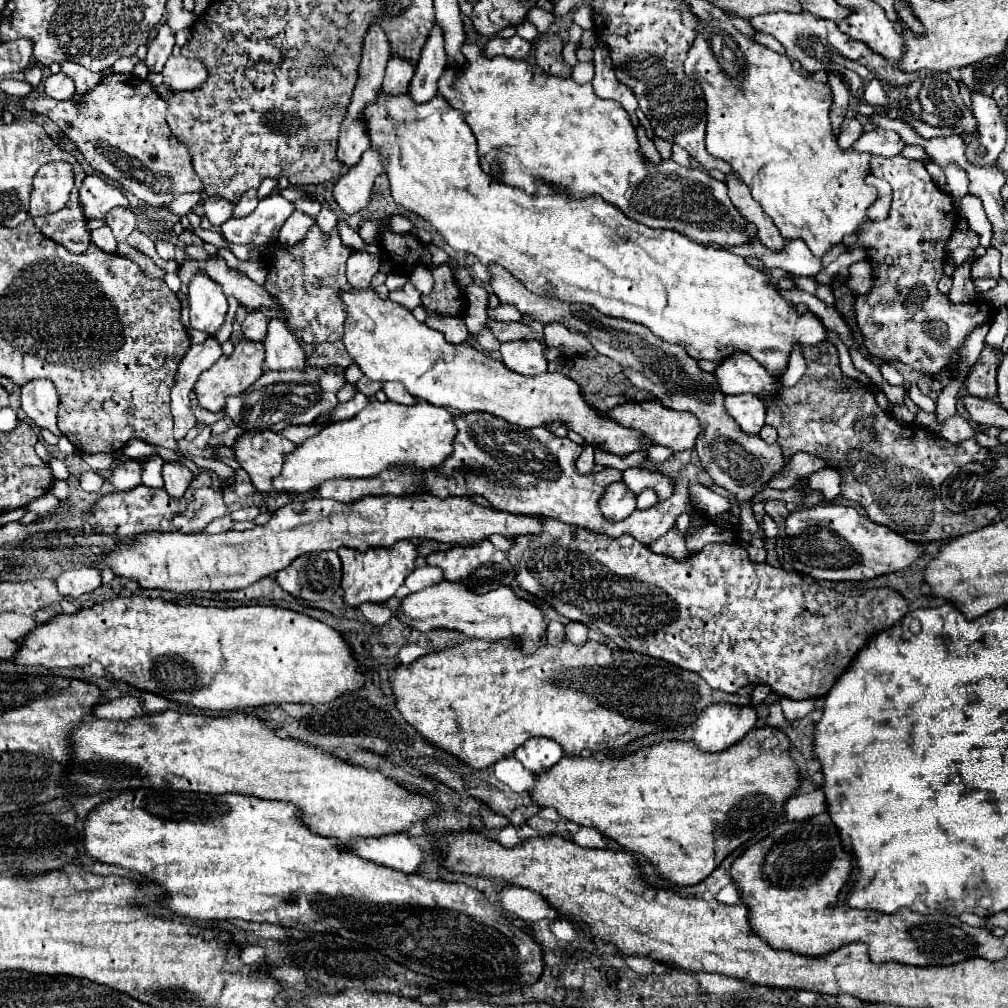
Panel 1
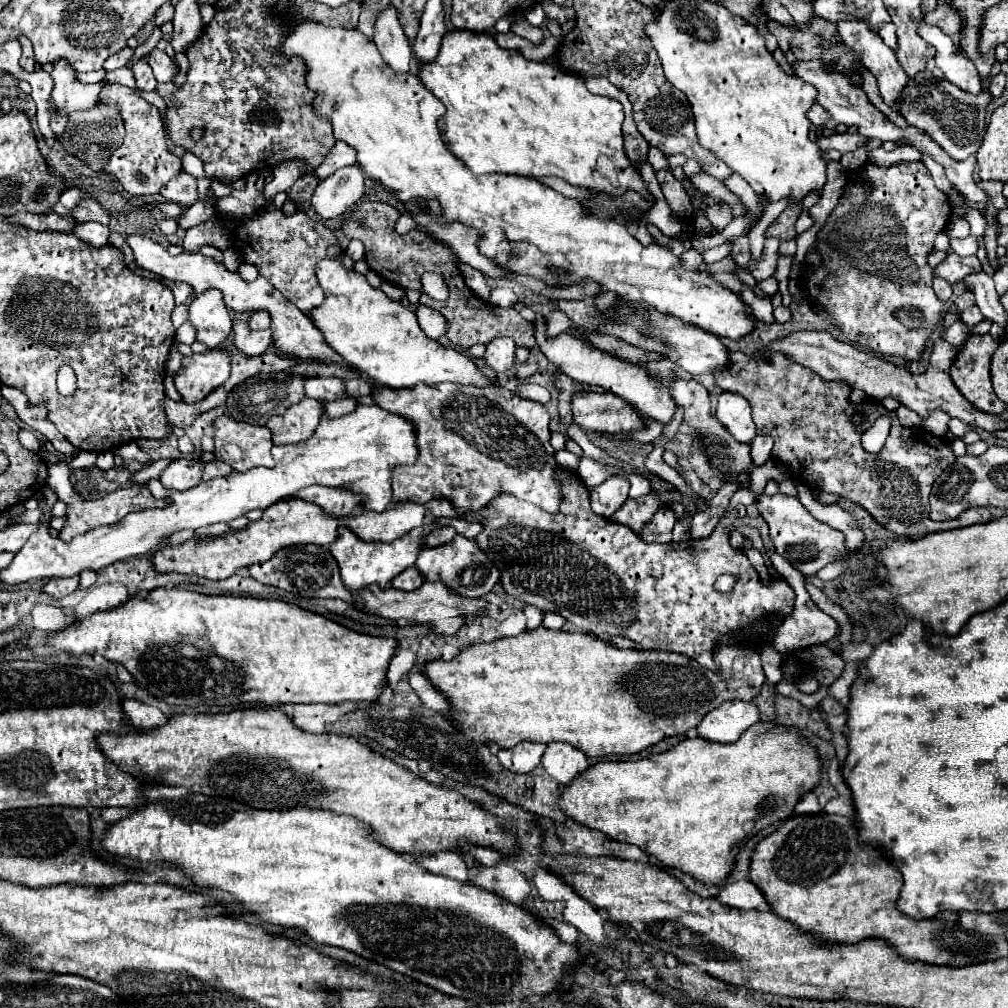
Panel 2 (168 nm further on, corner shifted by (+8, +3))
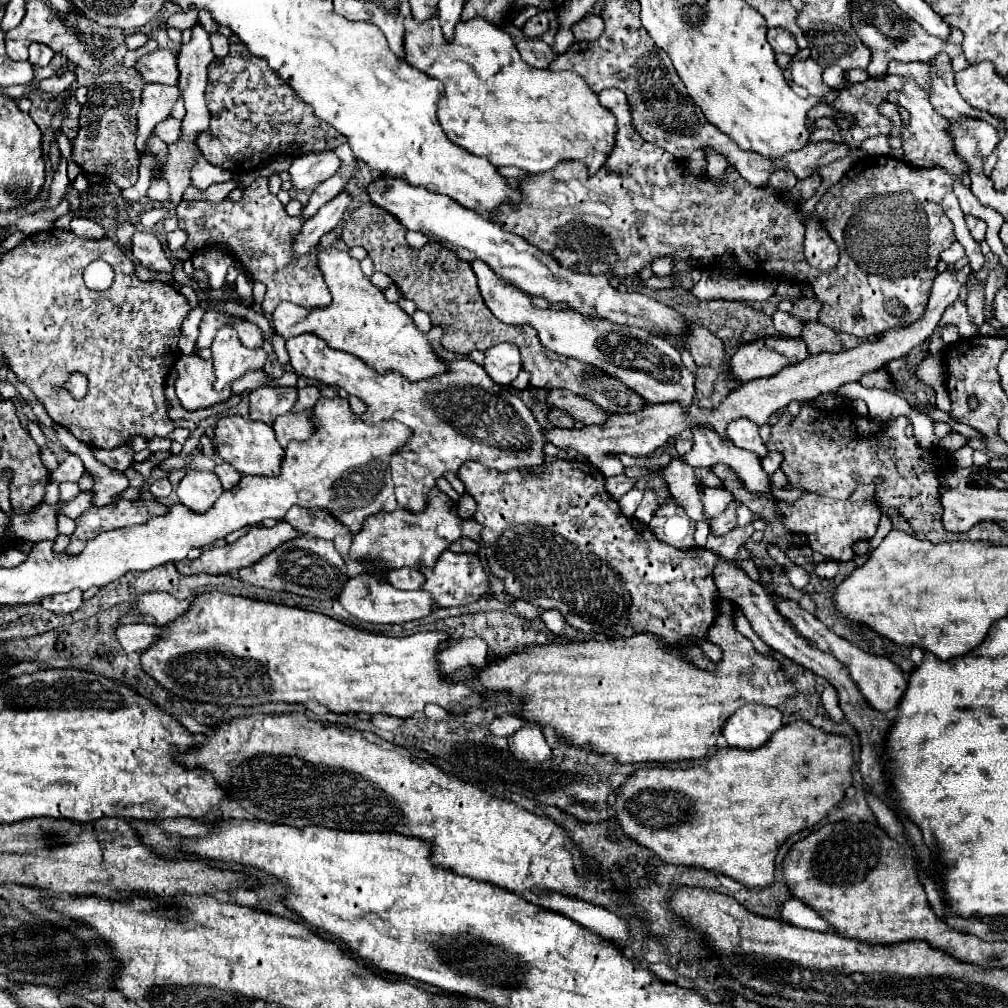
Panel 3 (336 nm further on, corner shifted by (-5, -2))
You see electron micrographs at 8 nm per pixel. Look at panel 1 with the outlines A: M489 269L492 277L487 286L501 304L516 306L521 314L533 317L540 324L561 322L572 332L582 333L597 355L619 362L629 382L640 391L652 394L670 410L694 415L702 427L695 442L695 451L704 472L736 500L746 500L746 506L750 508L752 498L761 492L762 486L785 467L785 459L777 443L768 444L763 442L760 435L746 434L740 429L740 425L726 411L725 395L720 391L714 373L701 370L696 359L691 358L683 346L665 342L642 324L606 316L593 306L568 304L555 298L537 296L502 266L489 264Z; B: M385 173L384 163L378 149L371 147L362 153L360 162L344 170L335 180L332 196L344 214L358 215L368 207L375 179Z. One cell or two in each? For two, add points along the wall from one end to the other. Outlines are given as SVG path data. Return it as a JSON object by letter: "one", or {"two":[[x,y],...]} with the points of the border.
{"A":"one","B":"one"}

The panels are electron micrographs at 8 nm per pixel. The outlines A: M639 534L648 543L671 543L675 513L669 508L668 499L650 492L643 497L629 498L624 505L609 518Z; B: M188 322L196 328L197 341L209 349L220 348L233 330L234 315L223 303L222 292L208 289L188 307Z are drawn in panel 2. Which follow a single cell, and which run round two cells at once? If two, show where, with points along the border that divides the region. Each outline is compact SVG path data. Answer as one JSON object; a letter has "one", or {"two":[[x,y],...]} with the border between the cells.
{"A":{"two":[[668,508],[660,509],[638,533]]},"B":"one"}

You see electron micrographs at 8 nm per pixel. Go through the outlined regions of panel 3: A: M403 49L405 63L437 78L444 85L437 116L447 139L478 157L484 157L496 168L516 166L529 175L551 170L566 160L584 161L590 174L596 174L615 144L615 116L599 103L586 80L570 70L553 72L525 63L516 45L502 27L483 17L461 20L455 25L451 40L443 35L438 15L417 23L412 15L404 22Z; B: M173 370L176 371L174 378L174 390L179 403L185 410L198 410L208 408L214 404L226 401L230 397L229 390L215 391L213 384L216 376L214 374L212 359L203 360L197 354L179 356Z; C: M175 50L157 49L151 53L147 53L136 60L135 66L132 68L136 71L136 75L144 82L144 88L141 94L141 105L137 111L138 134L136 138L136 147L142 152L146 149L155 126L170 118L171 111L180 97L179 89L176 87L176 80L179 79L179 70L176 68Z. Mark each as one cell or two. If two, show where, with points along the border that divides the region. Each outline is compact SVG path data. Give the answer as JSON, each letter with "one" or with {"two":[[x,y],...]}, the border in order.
{"A":"one","B":"one","C":{"two":[[144,85],[148,83],[162,83],[175,86]]}}

